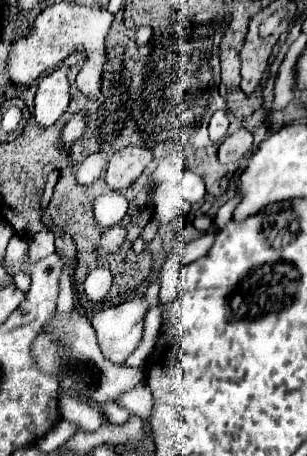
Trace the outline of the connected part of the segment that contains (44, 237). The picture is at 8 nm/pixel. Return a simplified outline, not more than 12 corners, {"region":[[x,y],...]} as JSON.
{"region":[[42,230],[32,236],[30,258],[46,258],[54,252],[54,234]]}

